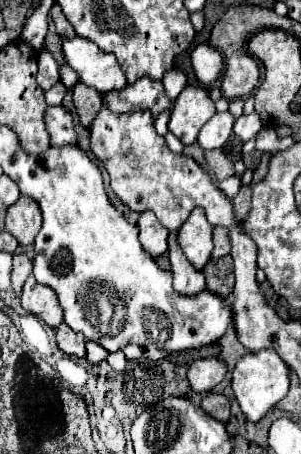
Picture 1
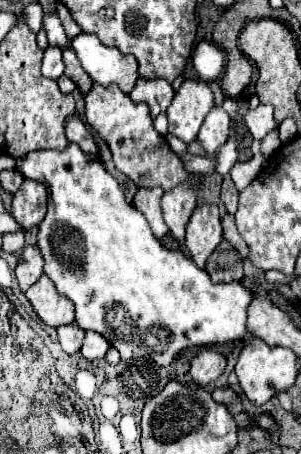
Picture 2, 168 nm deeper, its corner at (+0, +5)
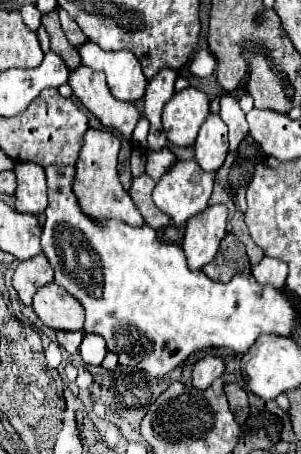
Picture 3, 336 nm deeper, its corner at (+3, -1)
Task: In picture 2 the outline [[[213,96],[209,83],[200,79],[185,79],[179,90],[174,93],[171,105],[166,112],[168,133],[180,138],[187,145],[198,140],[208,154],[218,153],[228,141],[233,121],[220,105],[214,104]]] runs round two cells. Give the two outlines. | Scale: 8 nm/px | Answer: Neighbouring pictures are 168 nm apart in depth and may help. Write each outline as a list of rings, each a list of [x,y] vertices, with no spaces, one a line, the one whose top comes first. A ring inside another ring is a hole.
[[[185,79],[166,112],[168,133],[187,145],[195,141],[207,113],[216,105],[213,96],[209,83]]]
[[[215,105],[201,124],[196,140],[208,154],[218,153],[228,141],[232,124],[229,114],[220,105]]]

